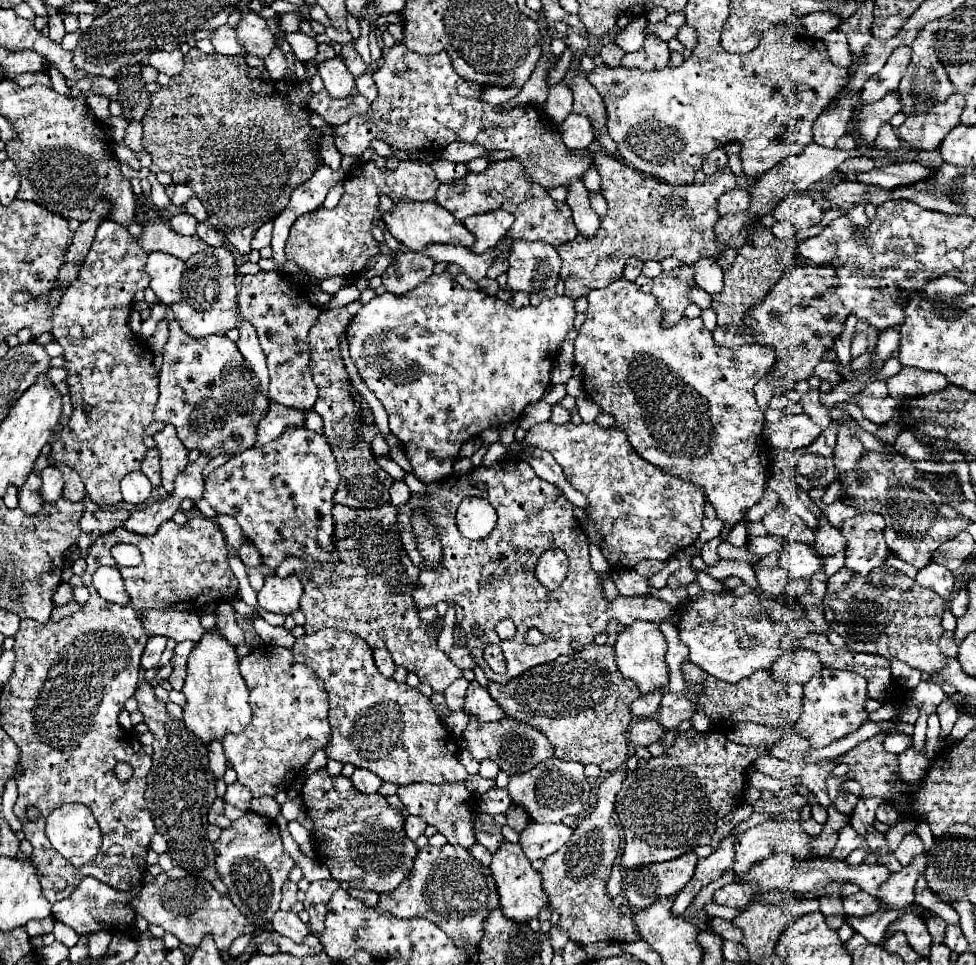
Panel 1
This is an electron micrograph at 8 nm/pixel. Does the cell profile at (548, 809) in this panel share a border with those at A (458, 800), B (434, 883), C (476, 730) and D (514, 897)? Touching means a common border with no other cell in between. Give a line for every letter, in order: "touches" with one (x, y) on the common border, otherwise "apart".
A: apart
B: apart
C: touches (532, 767)
D: apart

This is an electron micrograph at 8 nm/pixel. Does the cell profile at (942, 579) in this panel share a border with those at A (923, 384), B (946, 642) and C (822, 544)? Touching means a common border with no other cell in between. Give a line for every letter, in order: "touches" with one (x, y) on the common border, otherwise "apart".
A: apart
B: apart
C: apart

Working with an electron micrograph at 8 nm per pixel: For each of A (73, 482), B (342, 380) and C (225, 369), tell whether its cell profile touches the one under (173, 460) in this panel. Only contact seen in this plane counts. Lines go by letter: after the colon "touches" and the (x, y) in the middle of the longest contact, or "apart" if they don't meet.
A: apart
B: apart
C: touches (178, 437)

